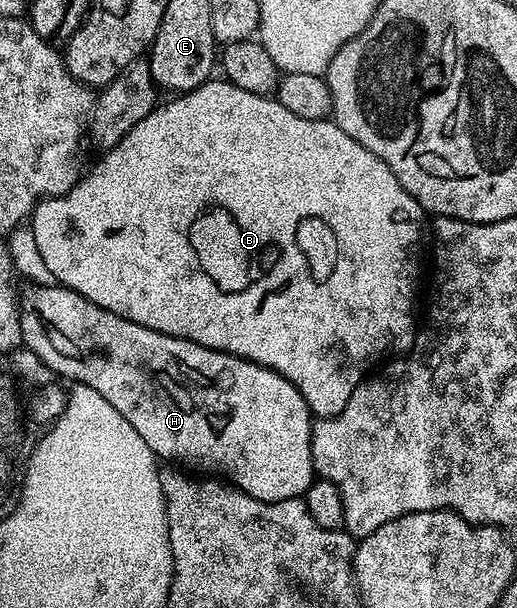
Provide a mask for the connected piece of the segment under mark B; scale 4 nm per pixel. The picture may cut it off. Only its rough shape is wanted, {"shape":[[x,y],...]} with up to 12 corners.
{"shape":[[212,78],[29,227],[316,417],[415,345],[423,207]]}

